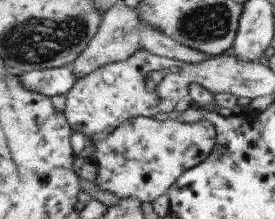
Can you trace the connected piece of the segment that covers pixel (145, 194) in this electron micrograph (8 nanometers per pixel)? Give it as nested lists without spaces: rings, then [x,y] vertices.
[[[140,116],[113,131],[107,139],[89,141],[94,162],[99,167],[95,185],[119,199],[135,197],[152,203],[175,185],[186,171],[207,161],[215,149],[215,125],[203,120],[195,123],[180,118],[158,121]]]

